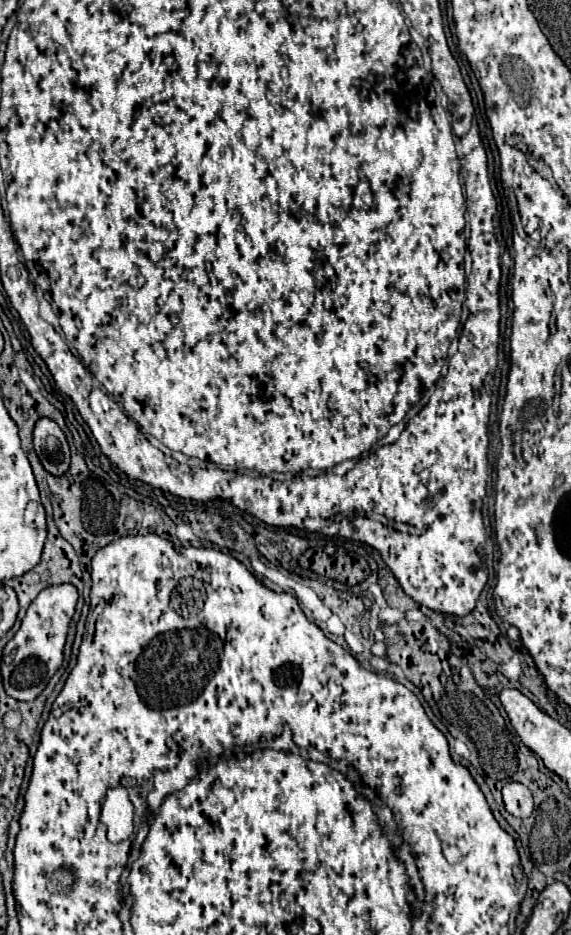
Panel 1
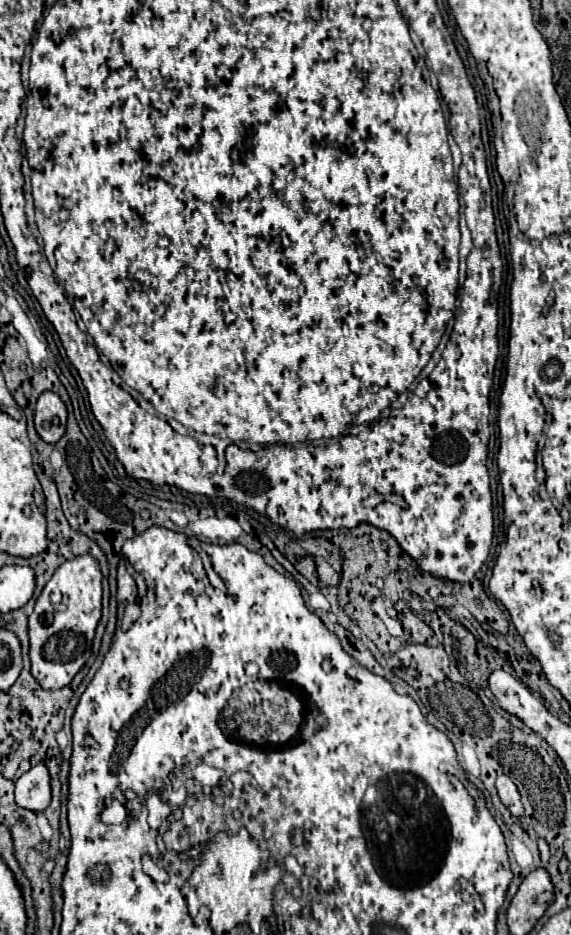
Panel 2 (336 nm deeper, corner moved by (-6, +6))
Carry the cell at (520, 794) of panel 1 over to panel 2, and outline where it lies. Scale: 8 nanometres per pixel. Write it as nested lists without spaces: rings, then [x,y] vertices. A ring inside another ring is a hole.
[[[498,776],[498,780],[496,780],[496,790],[498,790],[498,796],[500,796],[502,804],[504,804],[514,816],[522,816],[524,808],[522,808],[522,802],[520,802],[520,792],[518,792],[516,784],[514,784],[508,776]]]

